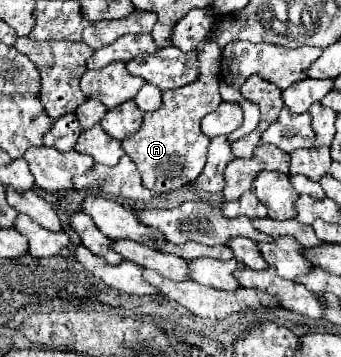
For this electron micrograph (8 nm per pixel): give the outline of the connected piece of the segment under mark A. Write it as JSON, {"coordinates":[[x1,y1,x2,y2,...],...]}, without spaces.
{"coordinates":[[210,40,202,46,198,58,216,58,216,64,202,60,200,76,196,82,176,90,164,90,162,106,154,112,146,112,140,130,122,140,122,148,136,164,142,176,142,184,152,192,172,192,186,186,188,182,194,182,206,164,206,148,210,138,202,134,200,120,208,112,216,110,222,102,218,92,222,50,214,40]]}

